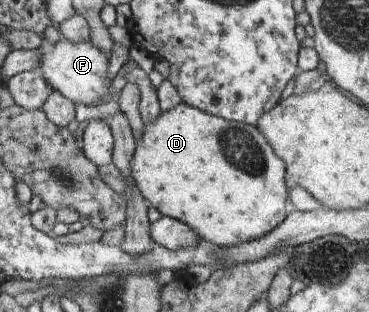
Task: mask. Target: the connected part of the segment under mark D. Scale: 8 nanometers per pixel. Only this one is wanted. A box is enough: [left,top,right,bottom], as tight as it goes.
[132,102,290,248]

